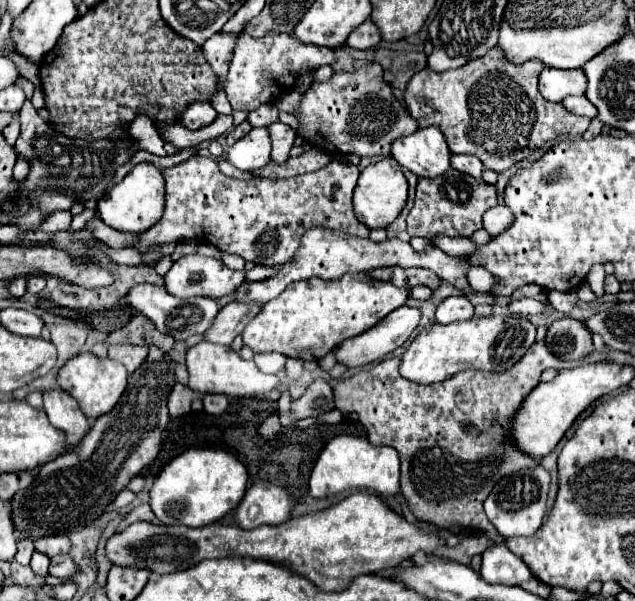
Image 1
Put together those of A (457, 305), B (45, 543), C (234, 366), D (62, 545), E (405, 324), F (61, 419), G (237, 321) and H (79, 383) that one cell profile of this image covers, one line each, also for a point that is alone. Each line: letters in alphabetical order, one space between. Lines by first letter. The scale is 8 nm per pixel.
A
B D
C
E
F
G
H

